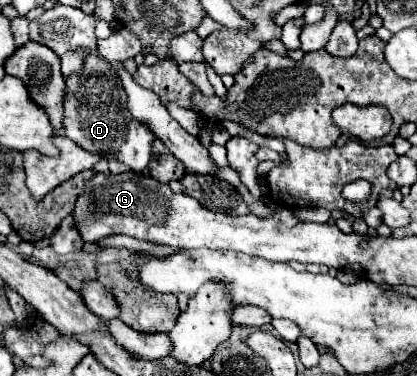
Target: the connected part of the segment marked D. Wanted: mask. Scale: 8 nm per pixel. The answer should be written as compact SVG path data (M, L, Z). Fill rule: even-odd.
M89 59L83 61L85 69L81 75L67 77L67 91L65 91L65 113L63 113L63 127L65 135L81 145L85 151L95 153L105 159L117 159L125 163L135 173L147 173L151 167L153 157L153 141L155 135L141 123L129 115L125 107L125 89L113 67L103 59Z

